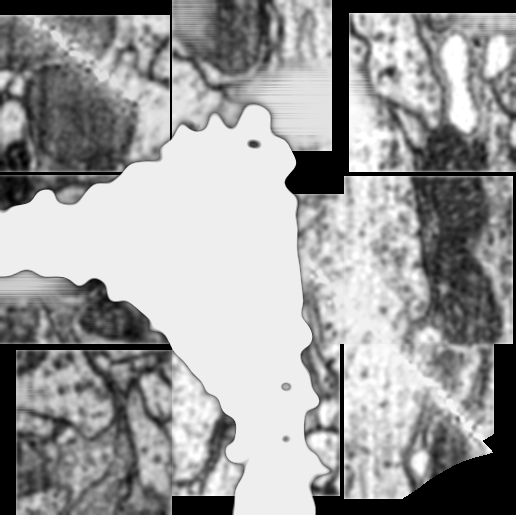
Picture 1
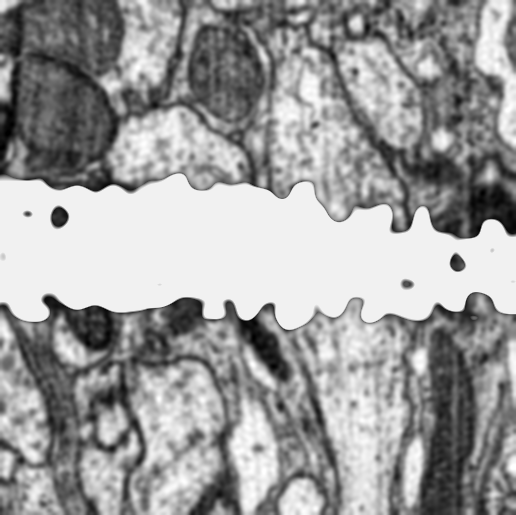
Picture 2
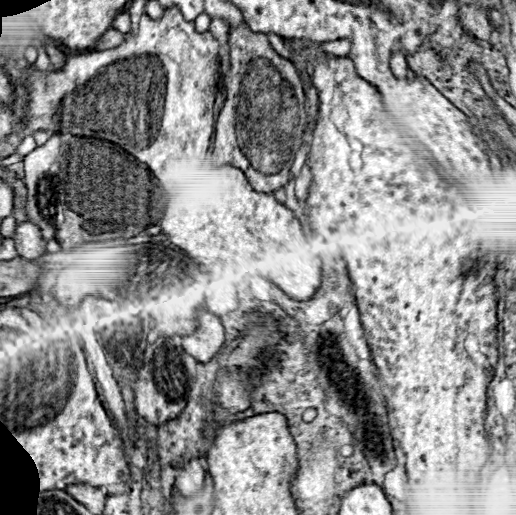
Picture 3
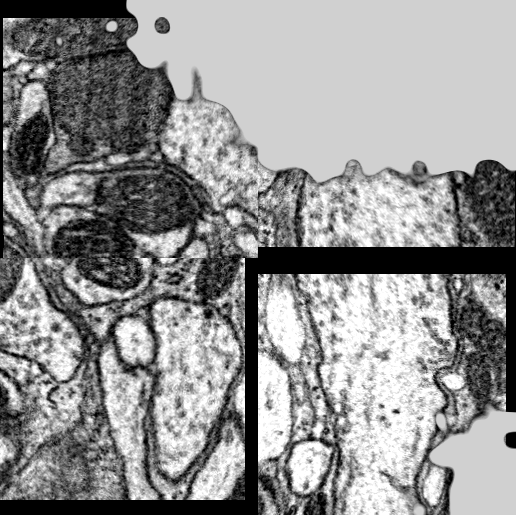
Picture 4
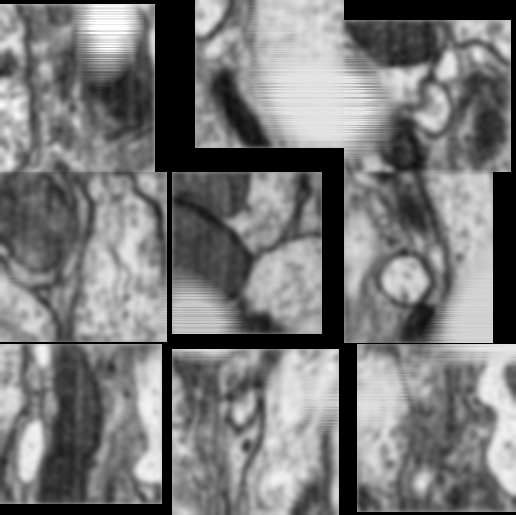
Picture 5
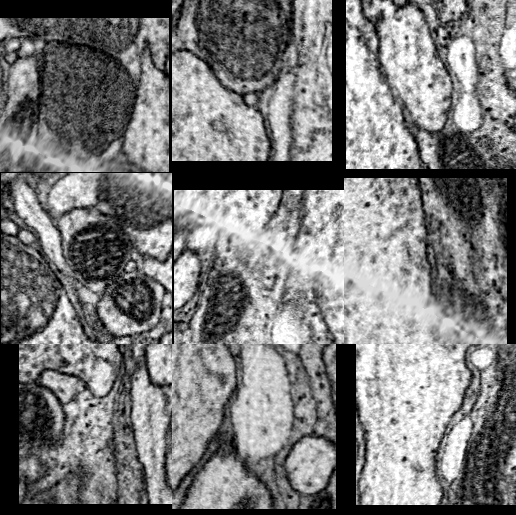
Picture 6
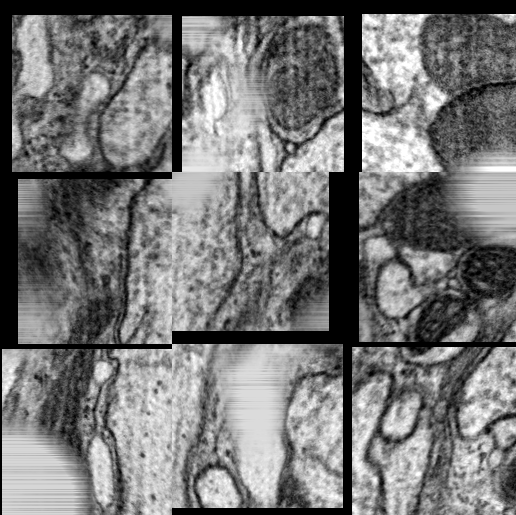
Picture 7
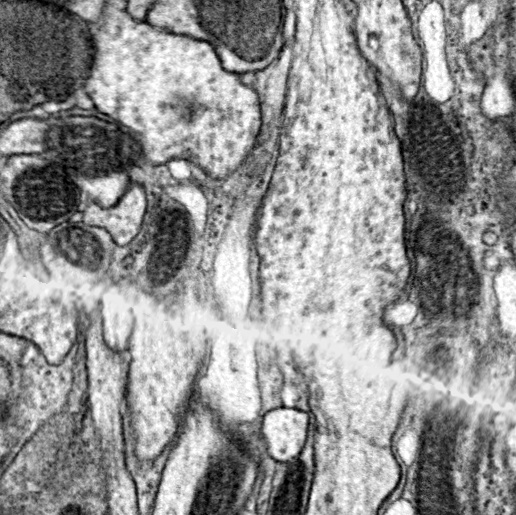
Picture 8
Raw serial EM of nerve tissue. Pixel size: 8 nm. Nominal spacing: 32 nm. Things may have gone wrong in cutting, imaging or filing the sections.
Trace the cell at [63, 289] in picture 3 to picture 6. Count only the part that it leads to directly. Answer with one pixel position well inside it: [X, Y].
[79, 190]

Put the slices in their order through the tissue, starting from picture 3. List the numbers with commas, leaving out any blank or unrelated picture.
3, 5, 2, 7, 6, 4, 8, 1

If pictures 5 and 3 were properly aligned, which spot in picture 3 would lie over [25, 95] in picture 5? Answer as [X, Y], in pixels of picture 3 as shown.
[491, 296]

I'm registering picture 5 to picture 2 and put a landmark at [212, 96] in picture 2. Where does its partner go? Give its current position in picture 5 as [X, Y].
[17, 236]

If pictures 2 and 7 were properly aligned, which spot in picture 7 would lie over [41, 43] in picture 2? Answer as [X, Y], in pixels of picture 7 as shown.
[507, 70]

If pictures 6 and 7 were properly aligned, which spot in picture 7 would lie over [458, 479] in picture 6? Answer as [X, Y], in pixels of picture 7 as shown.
[96, 504]

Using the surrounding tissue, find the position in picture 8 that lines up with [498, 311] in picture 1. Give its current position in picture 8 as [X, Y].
[477, 279]

